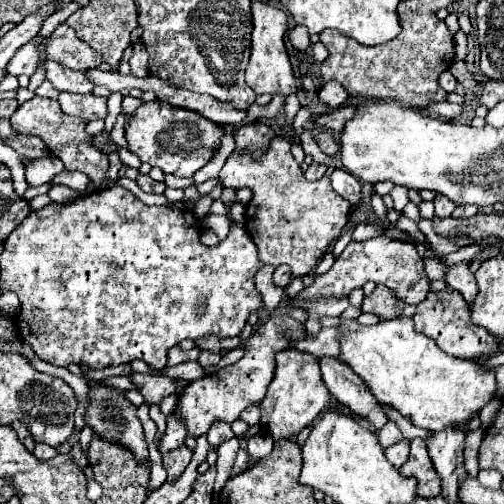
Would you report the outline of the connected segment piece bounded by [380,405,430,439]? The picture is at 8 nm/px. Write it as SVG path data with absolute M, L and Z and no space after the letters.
M380 405L380 407L382 407L382 411L386 411L388 419L390 419L390 421L394 421L394 423L400 427L400 431L404 433L404 437L406 437L406 439L414 439L414 437L424 437L424 439L430 439L430 431L428 431L428 429L416 427L416 425L414 425L408 417L400 415L394 407L390 407L390 405Z

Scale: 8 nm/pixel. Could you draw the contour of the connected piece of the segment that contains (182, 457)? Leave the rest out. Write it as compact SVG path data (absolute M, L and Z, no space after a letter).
M182 445L176 451L170 451L168 455L164 455L164 469L168 473L166 481L174 483L182 475L182 471L190 463L190 459L192 459L192 451L186 445Z

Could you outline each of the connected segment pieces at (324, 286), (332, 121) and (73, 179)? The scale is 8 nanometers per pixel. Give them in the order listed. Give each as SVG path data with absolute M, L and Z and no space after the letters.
M374 237L368 241L350 241L348 247L336 257L332 269L320 277L314 279L310 287L300 291L294 297L294 303L288 303L292 309L300 309L304 303L318 301L322 297L334 297L334 299L346 299L350 291L360 289L364 283L374 281L376 285L386 285L396 295L396 299L404 303L420 303L428 295L430 279L424 273L424 261L416 251L416 245L410 241L398 241L388 237Z
M344 105L344 107L334 109L334 111L332 111L332 113L328 113L328 115L318 117L316 125L318 125L318 127L332 129L332 131L336 131L336 133L338 133L338 131L342 131L342 129L344 129L346 121L350 121L354 115L356 115L356 107L354 107L354 105Z
M67 171L56 175L53 180L53 185L66 185L77 192L83 192L86 190L90 183L89 177L79 171Z

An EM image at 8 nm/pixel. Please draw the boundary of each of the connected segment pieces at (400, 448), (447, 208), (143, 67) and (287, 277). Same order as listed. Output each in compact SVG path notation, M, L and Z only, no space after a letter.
M404 439L404 441L396 443L396 445L390 445L390 447L384 449L384 453L386 453L388 461L390 461L394 467L400 467L400 465L408 459L408 441Z
M438 193L438 195L434 197L434 207L436 207L436 215L438 215L438 217L448 217L448 215L454 211L456 205L454 205L450 199L444 199L444 195Z
M136 43L134 49L132 49L132 57L130 57L130 69L136 77L144 77L148 75L148 55L144 51L144 45L142 43Z
M278 265L274 271L274 283L278 287L288 287L288 283L292 281L292 271L290 265Z

